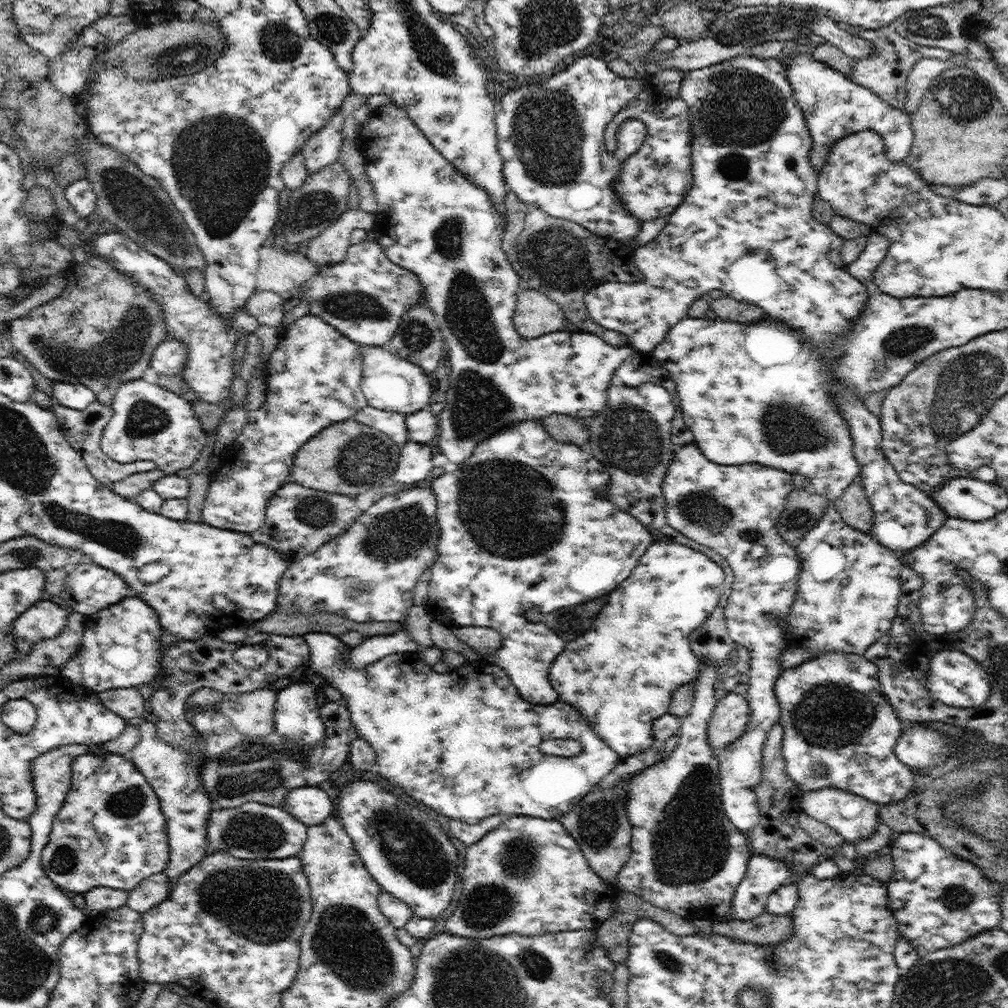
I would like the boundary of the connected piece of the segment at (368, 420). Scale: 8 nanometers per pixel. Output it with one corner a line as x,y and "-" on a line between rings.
368,405
359,410
354,419
382,431
397,444
404,444
409,439
405,415
400,412
380,410

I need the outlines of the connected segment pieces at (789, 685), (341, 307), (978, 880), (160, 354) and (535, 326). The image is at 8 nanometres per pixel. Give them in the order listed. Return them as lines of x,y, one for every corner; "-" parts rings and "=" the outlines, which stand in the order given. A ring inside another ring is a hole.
829,652
828,654
819,654
814,660
806,660
798,666
784,668
778,676
774,686
774,693
781,706
781,715
779,718
780,724
784,727
784,736
782,741
782,754
786,763
787,773
790,778
796,782
799,786
802,795
806,793
820,790
821,788
837,788
840,790
848,790
858,796
863,796
872,802
880,805
888,803
894,803
903,799
909,794
914,784
914,772
910,770
909,766
906,766
901,760
898,760
894,747
897,740
901,737
902,726
905,726
903,721
899,719
892,705
888,702
888,699
882,693
882,688
879,680
879,670
875,664
872,664
864,655
854,654
852,652
-
817,766
825,766
825,773
823,775
817,775
815,768
=
368,237
359,244
350,245
347,248
347,257
342,262
318,268
305,285
307,288
301,290
296,300
308,301
310,314
319,316
346,338
364,347
387,346
398,330
402,315
415,304
423,302
425,298
423,284
419,282
414,272
391,263
378,240
=
908,832
894,835
887,851
893,856
893,875
886,882
889,906
899,932
911,942
920,957
960,944
985,930
999,928
1003,915
1000,896
1005,883
989,879
975,864
956,856
925,834
=
170,335
154,350
149,366
154,368
157,374
181,376
186,362
188,362
188,347
=
524,289
516,293
513,314
515,329
525,338
538,338
548,332
562,330
566,318
562,308
547,294
537,289

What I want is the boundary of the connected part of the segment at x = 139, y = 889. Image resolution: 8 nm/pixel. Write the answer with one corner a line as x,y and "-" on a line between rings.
162,871
142,880
136,888
129,891
126,904
138,912
146,912
169,897
173,881

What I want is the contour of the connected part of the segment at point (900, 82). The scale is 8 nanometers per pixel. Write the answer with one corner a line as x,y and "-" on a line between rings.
890,25
874,30
862,29
857,33
860,38
867,40
873,46
873,53
867,57
862,57
853,65
851,72
853,80
874,92
880,100
884,100
884,103
890,104
891,107
896,109
902,109
906,105
908,74
910,74
918,60
921,58
935,58
947,61
949,58
955,58
955,55
948,50
927,47
899,35

